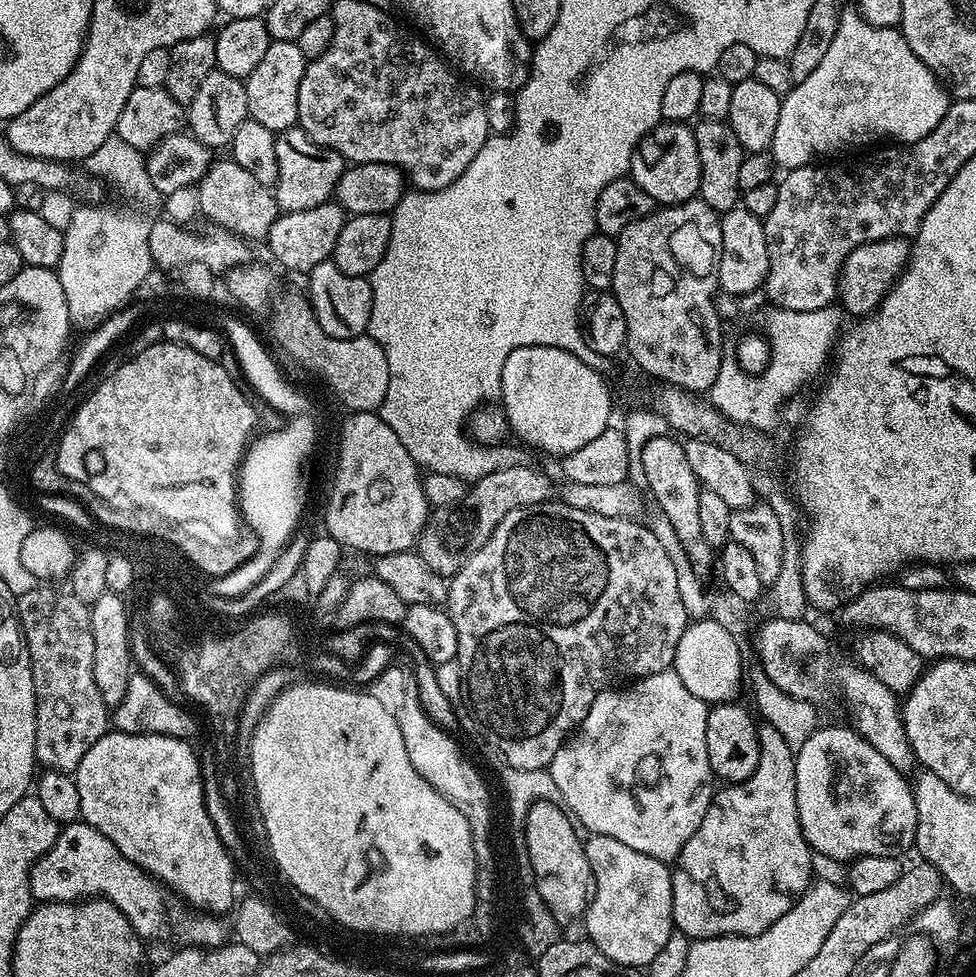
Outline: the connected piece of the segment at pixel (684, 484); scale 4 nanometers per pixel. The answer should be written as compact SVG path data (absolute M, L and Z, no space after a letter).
M672 434L654 437L646 442L641 452L641 462L646 490L648 488L656 499L656 504L660 507L659 515L667 519L670 526L674 528L674 534L678 536L690 564L697 573L703 574L711 564L713 567L714 549L702 536L698 515L698 494L702 491L702 486L696 481L694 470L690 470L690 462L686 462L683 443Z

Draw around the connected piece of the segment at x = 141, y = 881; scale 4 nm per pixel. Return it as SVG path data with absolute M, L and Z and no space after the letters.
M83 822L66 824L61 827L54 846L50 846L50 850L46 850L46 854L42 854L42 858L37 859L36 865L32 868L30 890L33 901L45 904L70 904L89 898L109 900L111 904L118 906L118 910L122 910L122 914L126 914L130 926L134 926L140 939L145 942L168 940L172 935L176 935L177 945L180 946L221 948L230 940L229 925L227 928L220 921L223 919L219 915L203 910L193 910L184 902L171 904L168 901L170 892L165 885L148 872L144 872L134 862L130 862L130 858L126 858L126 854L122 854L122 850L118 850L118 846L114 846L114 842L110 842L110 838L106 838L106 834L102 834L94 826Z

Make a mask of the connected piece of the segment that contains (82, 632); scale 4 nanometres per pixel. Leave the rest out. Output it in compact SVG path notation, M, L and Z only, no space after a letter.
M48 584L35 587L17 597L17 616L24 640L28 643L30 666L36 695L36 741L34 750L37 761L47 771L75 773L86 758L86 750L98 742L110 728L110 706L98 694L98 682L94 682L94 634L89 605L67 591L60 592Z

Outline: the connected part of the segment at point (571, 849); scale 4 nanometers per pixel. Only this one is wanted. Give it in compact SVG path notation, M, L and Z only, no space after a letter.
M538 800L536 804L529 806L524 822L526 859L533 867L534 888L541 895L542 902L557 922L581 919L588 911L588 902L592 898L594 887L590 862L584 853L584 843L574 834L573 821L573 817L564 808L554 806L549 800Z

